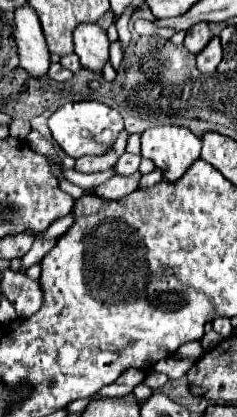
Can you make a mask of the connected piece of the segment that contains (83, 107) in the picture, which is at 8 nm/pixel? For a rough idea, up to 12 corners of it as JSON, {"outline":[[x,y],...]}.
{"outline":[[100,102],[58,108],[48,128],[72,158],[100,156],[124,128]]}

